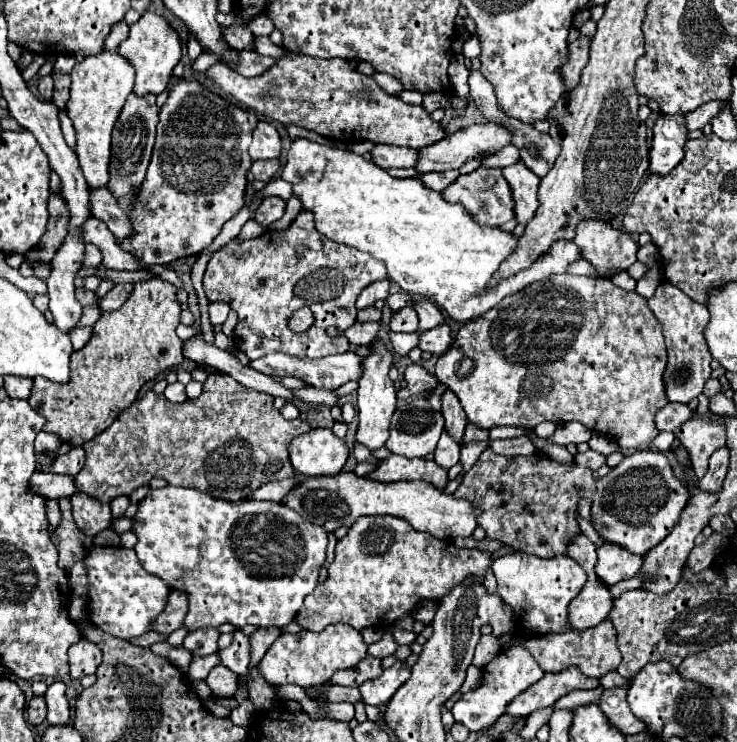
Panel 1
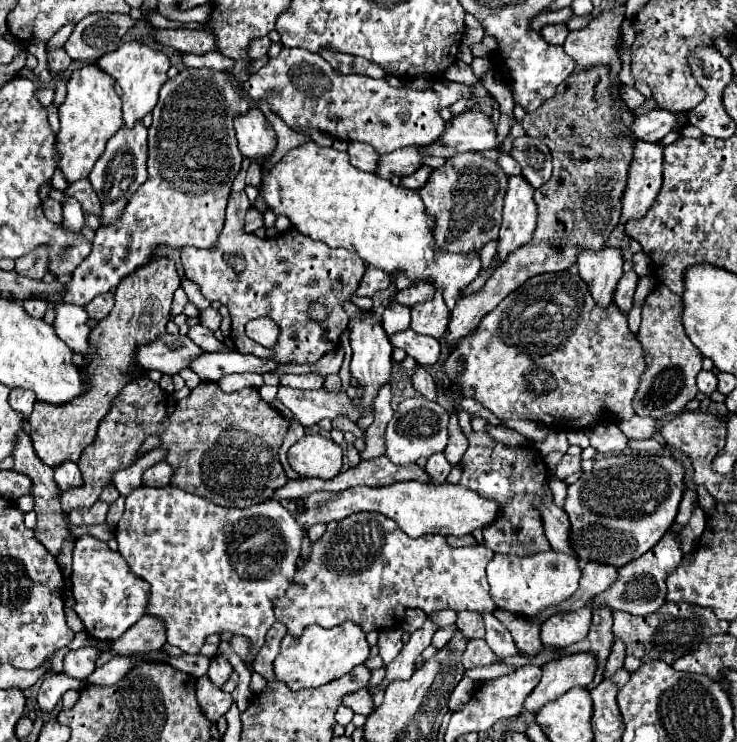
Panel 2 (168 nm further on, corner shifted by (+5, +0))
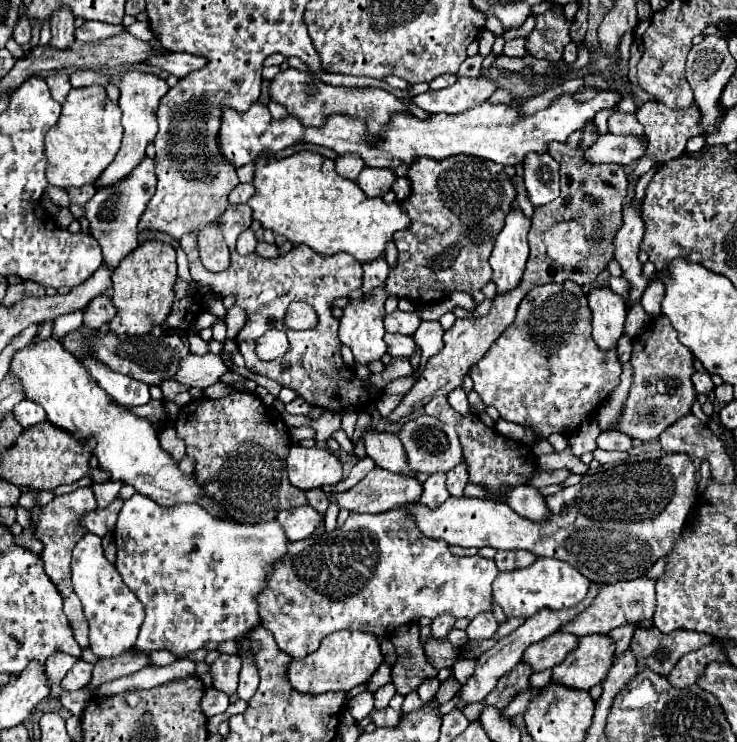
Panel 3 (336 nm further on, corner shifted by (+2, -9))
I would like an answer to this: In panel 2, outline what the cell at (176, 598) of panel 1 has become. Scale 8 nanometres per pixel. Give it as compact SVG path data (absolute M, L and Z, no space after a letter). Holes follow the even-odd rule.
M141 617L125 635L111 641L109 651L113 655L133 655L133 653L149 653L159 651L165 643L165 629L153 621L153 617Z

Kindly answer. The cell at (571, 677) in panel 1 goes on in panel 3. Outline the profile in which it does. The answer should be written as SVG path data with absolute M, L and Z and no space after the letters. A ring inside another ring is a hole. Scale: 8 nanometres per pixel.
M584 636L566 660L552 668L552 682L566 688L590 690L600 684L612 668L614 642L608 636Z

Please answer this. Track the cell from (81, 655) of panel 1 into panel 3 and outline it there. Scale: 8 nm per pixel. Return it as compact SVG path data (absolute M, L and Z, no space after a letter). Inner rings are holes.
M78 660L66 674L66 678L62 680L62 686L64 690L72 692L72 690L80 690L84 686L88 686L90 678L92 678L92 670L94 666L90 662L84 662L84 660Z

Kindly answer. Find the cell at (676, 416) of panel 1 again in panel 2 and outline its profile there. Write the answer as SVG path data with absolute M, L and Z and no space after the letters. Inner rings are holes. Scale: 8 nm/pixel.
M631 417L629 421L619 423L619 429L623 431L623 435L627 439L649 439L655 431L657 421L653 421L651 417Z

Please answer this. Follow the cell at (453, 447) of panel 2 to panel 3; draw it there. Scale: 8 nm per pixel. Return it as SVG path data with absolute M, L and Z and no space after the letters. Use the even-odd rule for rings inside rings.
M460 462L460 466L454 466L452 470L448 470L448 490L452 496L462 496L464 486L468 484L468 466L464 462Z

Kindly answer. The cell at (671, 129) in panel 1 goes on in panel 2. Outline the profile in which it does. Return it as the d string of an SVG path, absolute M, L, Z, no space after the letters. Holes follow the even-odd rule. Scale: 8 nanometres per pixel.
M637 141L635 151L633 151L633 161L629 165L629 177L627 177L627 187L621 197L621 225L645 217L649 207L655 203L657 193L663 183L663 145L659 143L645 143Z

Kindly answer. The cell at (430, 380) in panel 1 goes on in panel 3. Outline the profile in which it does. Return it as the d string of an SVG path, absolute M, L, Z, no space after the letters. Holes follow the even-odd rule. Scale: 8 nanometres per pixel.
M362 458L362 460L358 460L358 464L352 468L352 472L350 472L350 476L348 476L346 480L338 482L336 486L324 486L322 490L324 490L324 492L344 492L344 490L356 486L374 466L376 466L376 464L374 464L372 458Z

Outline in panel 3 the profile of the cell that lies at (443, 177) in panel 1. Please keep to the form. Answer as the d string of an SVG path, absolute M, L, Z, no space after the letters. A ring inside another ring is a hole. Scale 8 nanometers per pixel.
M398 178L398 180L394 182L392 190L394 190L394 194L396 194L396 198L398 198L400 202L406 200L408 194L410 194L410 182L408 182L408 178Z

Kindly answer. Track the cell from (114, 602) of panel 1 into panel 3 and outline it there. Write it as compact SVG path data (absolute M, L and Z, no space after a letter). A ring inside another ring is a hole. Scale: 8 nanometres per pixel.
M84 534L84 538L80 538L80 542L74 546L72 584L90 624L92 652L98 658L112 658L132 648L144 620L144 606L140 606L140 600L136 598L136 594L132 594L124 586L116 566L106 560L100 538L96 534Z

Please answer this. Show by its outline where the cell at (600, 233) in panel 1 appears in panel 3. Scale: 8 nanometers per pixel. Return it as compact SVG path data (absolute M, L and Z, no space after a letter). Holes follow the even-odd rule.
M594 288L588 294L588 306L592 310L592 338L602 350L616 348L616 340L624 332L626 304L622 296L610 288Z

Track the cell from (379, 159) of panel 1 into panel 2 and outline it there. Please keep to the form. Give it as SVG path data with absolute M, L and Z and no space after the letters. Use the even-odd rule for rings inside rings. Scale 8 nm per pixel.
M351 141L349 149L347 149L347 155L349 155L349 161L355 169L373 171L377 167L377 157L379 155L373 149L369 149L369 145L365 145L365 143Z

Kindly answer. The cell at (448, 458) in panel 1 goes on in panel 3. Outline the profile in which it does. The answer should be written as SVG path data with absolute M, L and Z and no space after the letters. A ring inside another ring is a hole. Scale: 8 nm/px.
M430 474L428 480L424 482L424 494L420 498L420 504L424 506L430 506L430 508L436 508L440 506L446 498L450 496L448 488L446 488L446 474Z

